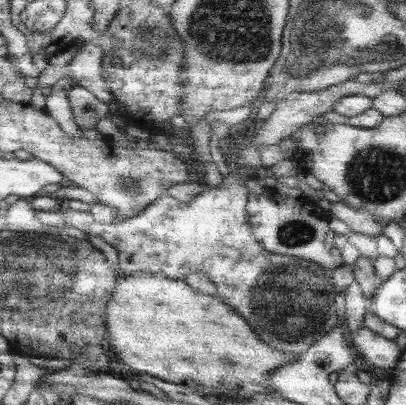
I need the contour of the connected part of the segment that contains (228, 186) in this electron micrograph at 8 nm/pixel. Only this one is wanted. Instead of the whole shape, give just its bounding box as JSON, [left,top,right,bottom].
[59,165,338,357]

